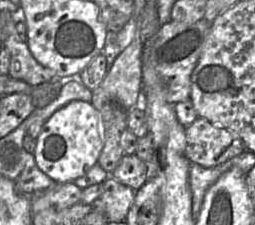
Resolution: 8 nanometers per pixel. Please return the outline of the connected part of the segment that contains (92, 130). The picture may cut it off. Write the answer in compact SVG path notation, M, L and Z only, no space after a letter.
M74 100L49 117L36 138L34 158L38 168L57 183L74 182L97 164L103 150L98 111L90 102Z

